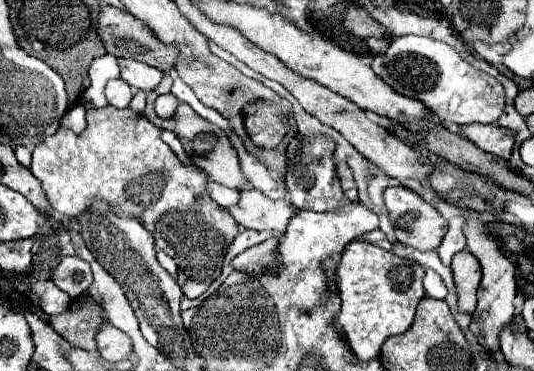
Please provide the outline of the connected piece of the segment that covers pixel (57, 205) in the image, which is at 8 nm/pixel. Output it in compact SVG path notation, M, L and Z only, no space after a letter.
M109 105L109 107L103 107L103 109L91 109L91 111L87 111L87 127L85 127L79 135L75 135L69 127L59 127L59 129L55 131L55 135L45 137L41 143L35 145L35 149L33 149L31 173L41 181L43 189L45 189L45 193L47 193L51 205L53 205L53 209L55 209L55 211L61 211L61 213L67 217L67 221L47 221L47 225L49 225L51 231L63 231L63 229L69 231L69 227L71 227L73 223L77 223L77 219L79 219L79 217L81 217L81 215L91 207L93 199L103 199L105 203L109 203L109 207L111 207L119 217L135 217L135 219L139 219L141 225L143 225L147 231L151 231L151 235L155 237L155 247L161 249L161 251L165 251L169 257L175 259L175 263L177 263L177 283L179 283L179 287L183 289L183 293L185 293L187 299L197 299L197 297L199 297L199 295L201 295L201 293L203 293L203 291L205 291L205 289L207 289L207 287L209 287L209 285L219 277L219 273L221 273L221 265L223 265L225 249L229 247L231 239L239 233L237 223L235 223L235 219L231 219L229 211L223 209L221 205L217 205L217 203L209 197L207 187L205 187L205 183L207 183L205 173L199 171L197 167L187 167L187 165L183 165L183 163L177 159L177 155L169 149L169 145L161 139L161 129L155 127L151 121L147 121L143 115L133 113L131 107L115 109L115 107Z

